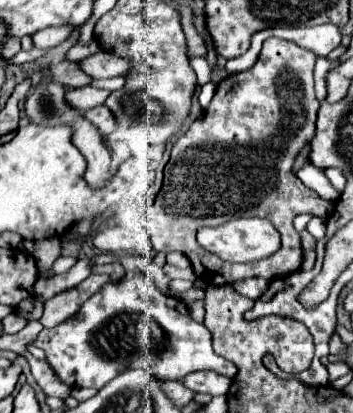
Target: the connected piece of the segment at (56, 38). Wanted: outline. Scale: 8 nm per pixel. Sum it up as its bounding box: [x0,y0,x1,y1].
[32,24,76,50]

